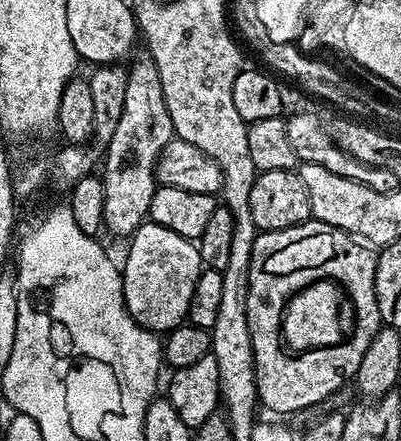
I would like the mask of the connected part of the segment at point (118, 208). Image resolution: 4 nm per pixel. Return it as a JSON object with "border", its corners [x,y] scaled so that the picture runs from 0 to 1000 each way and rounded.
{"border":[[[367,118],[344,120],[319,152],[307,254],[289,261],[277,299],[277,327],[257,361],[262,417],[259,519],[282,531],[329,535],[364,501],[377,472],[377,444],[394,426],[392,365],[436,306],[426,263],[416,254],[394,150]]]}

